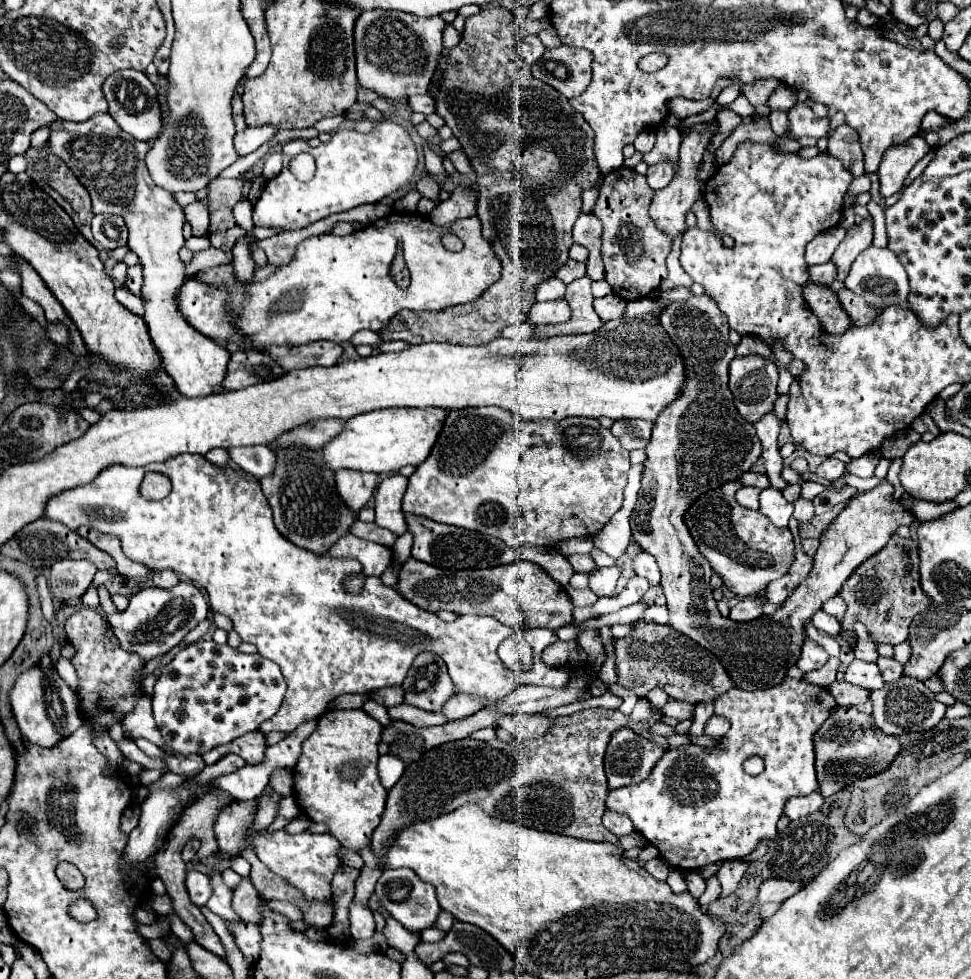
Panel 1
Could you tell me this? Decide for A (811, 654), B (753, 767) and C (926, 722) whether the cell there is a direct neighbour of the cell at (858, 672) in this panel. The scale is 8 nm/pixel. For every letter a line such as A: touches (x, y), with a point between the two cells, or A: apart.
A: apart
B: apart
C: touches (878, 689)

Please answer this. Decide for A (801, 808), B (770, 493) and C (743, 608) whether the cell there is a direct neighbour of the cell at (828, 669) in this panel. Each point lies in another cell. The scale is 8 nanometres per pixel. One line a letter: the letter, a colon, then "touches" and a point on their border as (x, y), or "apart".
A: apart
B: apart
C: apart

